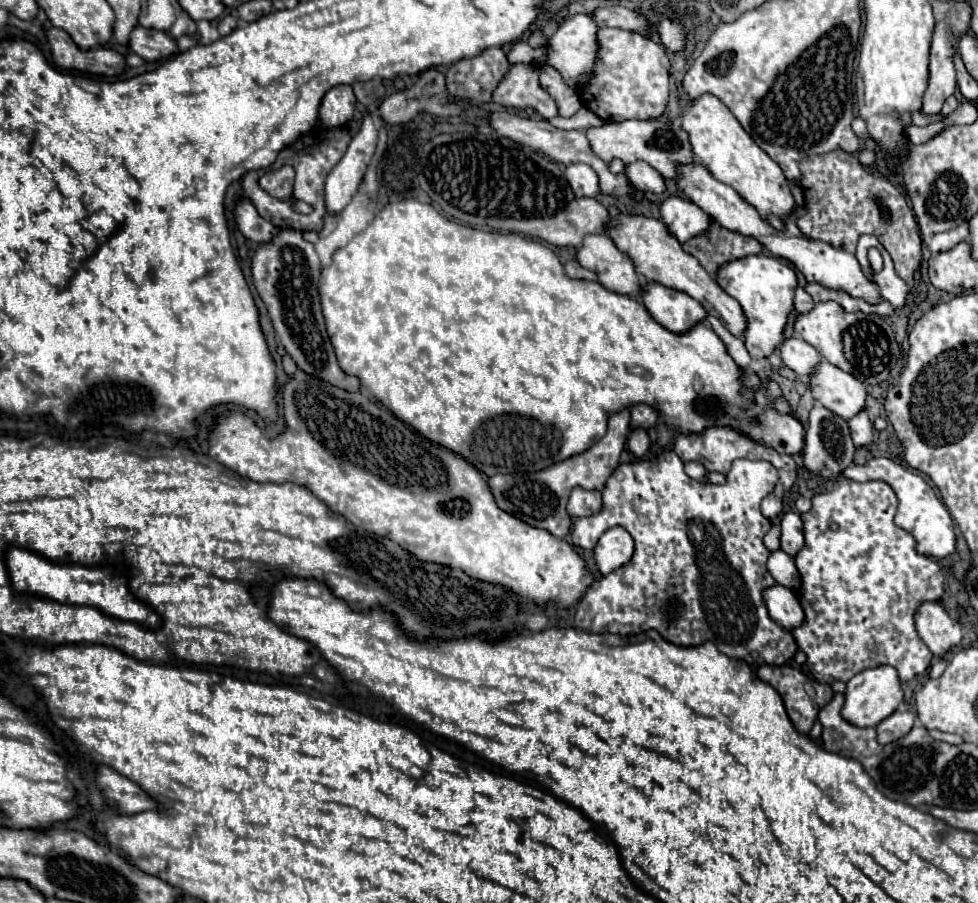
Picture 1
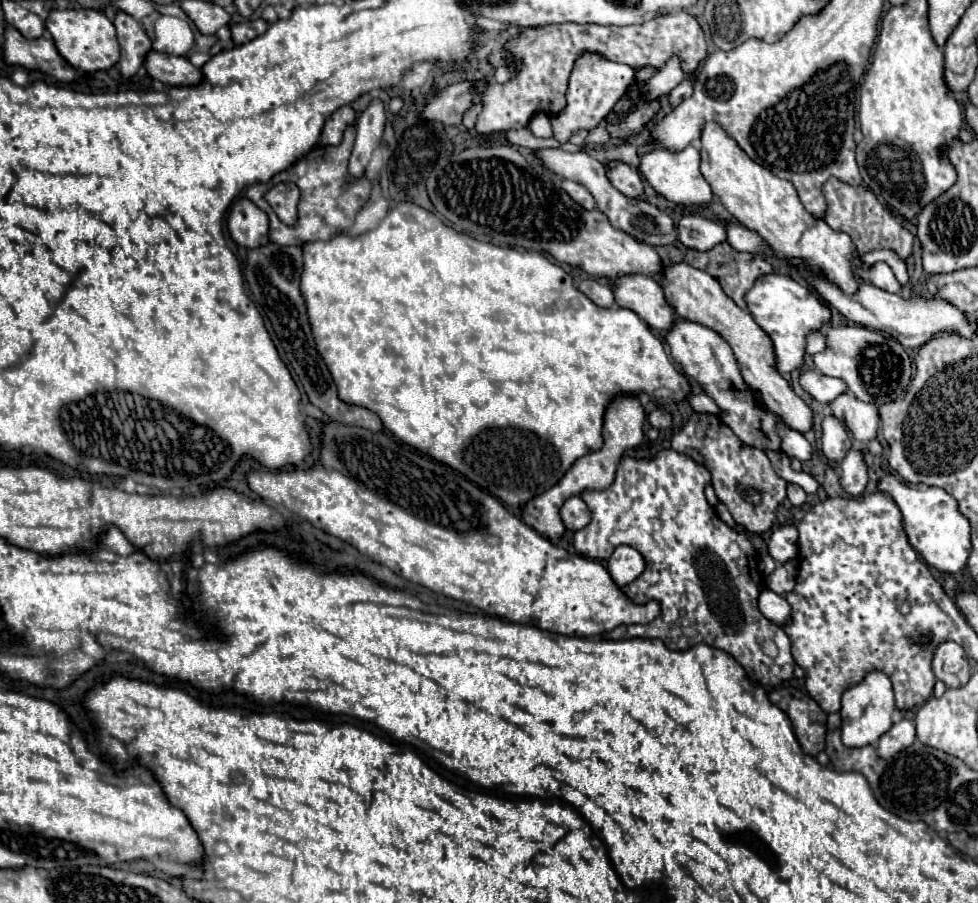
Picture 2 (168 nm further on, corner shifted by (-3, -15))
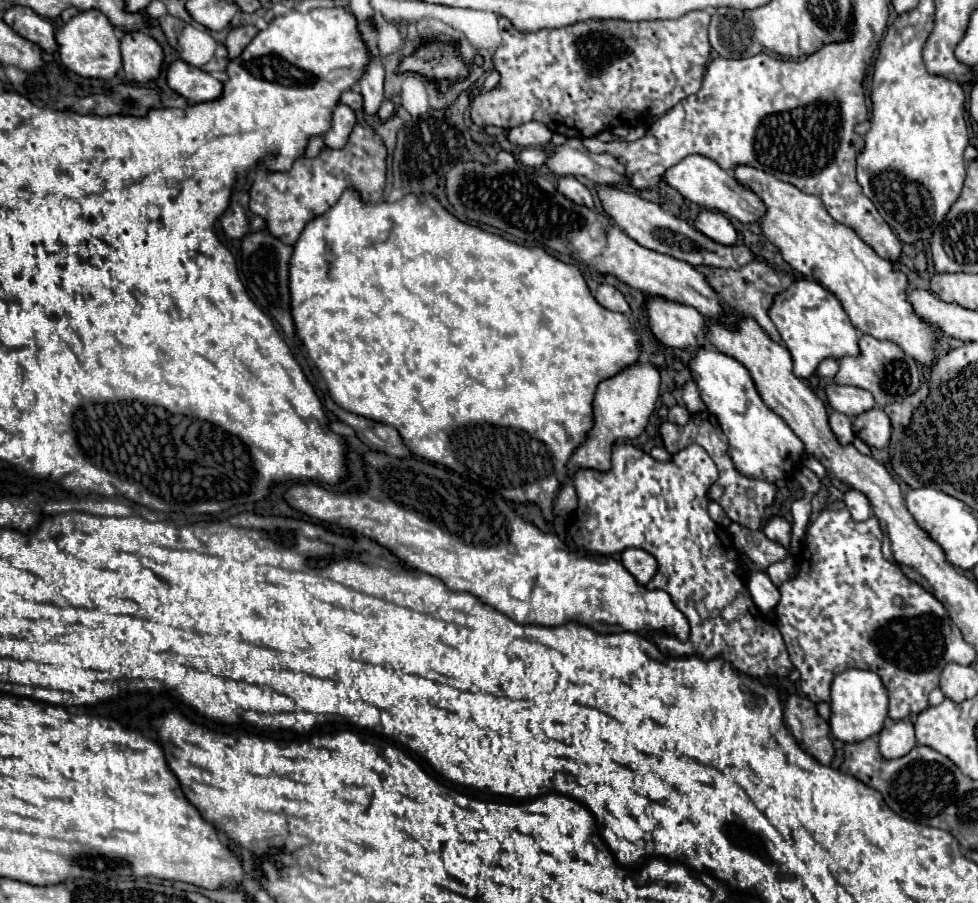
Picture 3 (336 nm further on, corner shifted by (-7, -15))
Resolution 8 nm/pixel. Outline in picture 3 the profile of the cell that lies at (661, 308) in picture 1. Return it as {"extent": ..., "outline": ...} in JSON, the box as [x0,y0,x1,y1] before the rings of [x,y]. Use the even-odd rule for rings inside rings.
{"extent":[689,346,805,482],"outline":[[[703,346],[691,358],[689,368],[693,382],[699,386],[703,402],[707,404],[709,412],[717,416],[721,430],[729,438],[729,456],[741,474],[775,482],[779,478],[789,478],[801,466],[801,454],[805,450],[803,442],[781,416],[765,406],[747,368],[741,362],[719,350]]]}

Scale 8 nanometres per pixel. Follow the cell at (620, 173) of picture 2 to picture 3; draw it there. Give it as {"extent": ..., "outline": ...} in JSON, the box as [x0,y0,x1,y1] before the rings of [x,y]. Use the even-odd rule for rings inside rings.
{"extent":[543,138,625,184],"outline":[[[569,138],[565,144],[545,144],[543,146],[545,150],[553,150],[553,156],[547,160],[547,168],[559,176],[567,176],[567,174],[573,174],[573,176],[583,176],[587,178],[589,182],[595,182],[595,184],[621,184],[625,180],[625,166],[613,156],[613,154],[593,154],[589,152],[579,138]]]}

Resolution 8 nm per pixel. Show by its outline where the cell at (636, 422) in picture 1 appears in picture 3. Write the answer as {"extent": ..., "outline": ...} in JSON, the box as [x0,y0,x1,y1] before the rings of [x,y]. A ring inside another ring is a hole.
{"extent":[667,406,689,424],"outline":[[[673,406],[673,408],[669,408],[667,420],[673,424],[685,424],[685,420],[689,420],[689,412],[683,406]]]}

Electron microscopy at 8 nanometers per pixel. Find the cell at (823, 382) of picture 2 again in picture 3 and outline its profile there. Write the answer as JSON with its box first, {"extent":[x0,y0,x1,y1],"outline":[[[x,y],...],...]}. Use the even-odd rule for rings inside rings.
{"extent":[825,384,875,416],"outline":[[[827,384],[825,394],[827,394],[831,408],[837,412],[843,412],[847,416],[857,416],[857,414],[875,406],[873,396],[861,388],[855,388],[855,386]]]}

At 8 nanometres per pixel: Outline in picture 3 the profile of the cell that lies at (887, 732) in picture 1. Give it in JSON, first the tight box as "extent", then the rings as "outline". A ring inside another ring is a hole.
{"extent":[879,720,915,758],"outline":[[[897,720],[893,726],[881,730],[879,750],[883,758],[901,758],[915,746],[915,730],[909,720]]]}

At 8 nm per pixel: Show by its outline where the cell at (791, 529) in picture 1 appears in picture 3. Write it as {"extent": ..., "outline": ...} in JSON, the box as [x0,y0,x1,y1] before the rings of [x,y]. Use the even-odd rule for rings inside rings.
{"extent":[765,518,791,548],"outline":[[[773,518],[767,526],[765,526],[765,536],[785,548],[789,548],[791,544],[791,524],[783,518]]]}

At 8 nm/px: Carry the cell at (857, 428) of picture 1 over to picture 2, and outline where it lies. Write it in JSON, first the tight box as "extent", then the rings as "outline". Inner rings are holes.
{"extent":[839,450,867,496],"outline":[[[851,450],[845,460],[839,464],[841,474],[839,474],[839,482],[841,488],[849,494],[849,496],[861,496],[865,492],[867,486],[867,466],[863,460],[863,454],[857,450]]]}

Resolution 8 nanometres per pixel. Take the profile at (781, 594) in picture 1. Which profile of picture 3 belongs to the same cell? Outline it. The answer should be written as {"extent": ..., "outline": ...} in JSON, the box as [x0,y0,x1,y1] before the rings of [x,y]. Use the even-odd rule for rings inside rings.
{"extent":[747,572,781,614],"outline":[[[753,572],[749,576],[747,588],[749,588],[757,608],[761,608],[761,612],[765,612],[765,614],[773,614],[775,606],[779,604],[781,594],[779,594],[777,586],[769,580],[769,576],[765,572]]]}

